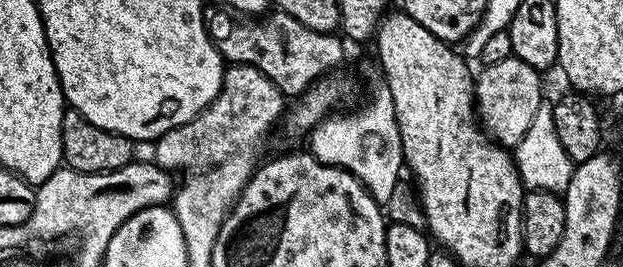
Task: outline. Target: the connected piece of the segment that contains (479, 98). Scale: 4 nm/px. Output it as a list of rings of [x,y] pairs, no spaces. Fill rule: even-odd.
[[[511,54],[508,58],[504,58],[504,62],[487,64],[481,70],[483,72],[477,73],[474,81],[477,119],[491,141],[502,146],[516,146],[520,142],[520,138],[524,138],[524,134],[528,134],[528,126],[532,126],[532,118],[536,118],[536,110],[540,110],[540,106],[544,102],[542,80],[538,77],[541,76],[539,69],[528,66],[528,62],[524,62]]]

